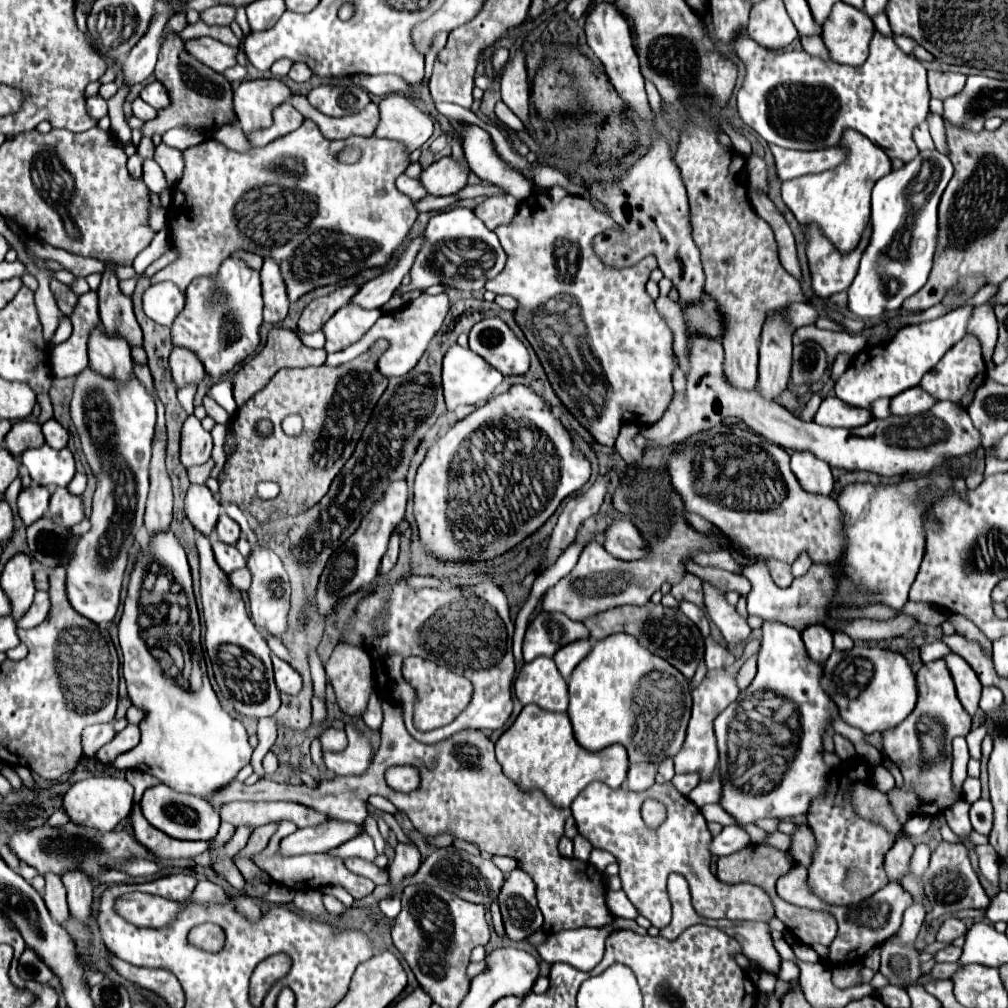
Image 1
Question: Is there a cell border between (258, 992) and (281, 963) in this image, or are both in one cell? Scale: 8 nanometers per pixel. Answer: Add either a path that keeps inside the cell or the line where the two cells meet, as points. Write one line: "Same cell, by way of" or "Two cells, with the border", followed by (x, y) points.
Same cell, by way of (254, 985), (271, 970)

